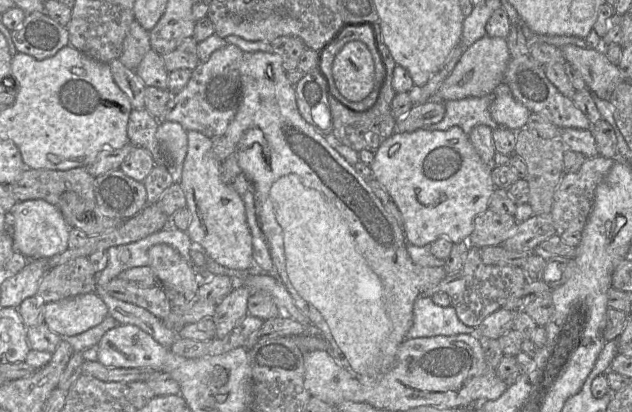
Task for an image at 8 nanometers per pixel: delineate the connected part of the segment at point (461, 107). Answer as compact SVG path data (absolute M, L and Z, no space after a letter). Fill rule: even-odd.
M501 83L493 93L483 97L468 97L446 101L444 118L425 129L446 131L453 126L458 126L467 135L477 125L487 125L495 130L499 125L491 117L490 105L496 97L503 94L511 94L509 86L505 83Z

